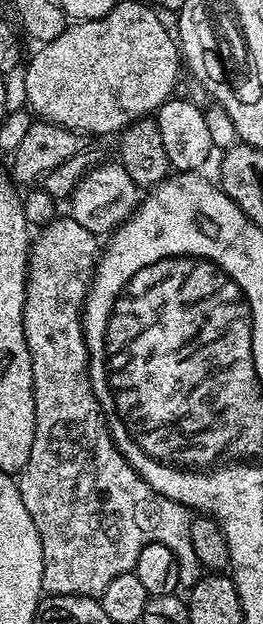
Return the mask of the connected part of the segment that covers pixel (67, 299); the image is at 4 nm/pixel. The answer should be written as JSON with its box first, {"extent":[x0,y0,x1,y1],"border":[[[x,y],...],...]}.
{"extent":[16,215,203,598],"border":[[[70,215],[58,216],[40,230],[41,233],[32,238],[29,247],[29,282],[25,288],[25,306],[23,307],[23,335],[27,339],[27,347],[31,351],[31,375],[33,376],[33,394],[35,395],[35,443],[31,447],[31,459],[27,459],[24,469],[16,478],[19,487],[19,495],[23,495],[23,507],[27,507],[27,515],[35,523],[39,531],[39,539],[43,543],[43,579],[41,588],[46,594],[58,597],[59,595],[75,594],[77,597],[100,598],[101,593],[111,583],[115,572],[113,566],[113,545],[117,549],[130,549],[130,554],[136,555],[147,543],[163,543],[171,547],[175,559],[179,563],[179,579],[181,585],[192,587],[199,583],[203,575],[199,555],[195,555],[195,546],[191,544],[191,520],[190,510],[185,506],[175,503],[175,499],[167,499],[167,495],[159,495],[139,474],[133,470],[131,463],[127,463],[125,456],[118,451],[113,436],[109,433],[109,426],[105,424],[105,415],[101,412],[101,404],[93,394],[93,388],[89,382],[89,352],[85,342],[85,326],[83,313],[85,296],[89,294],[89,282],[93,279],[93,271],[99,260],[99,237],[86,227],[81,227]]]}

